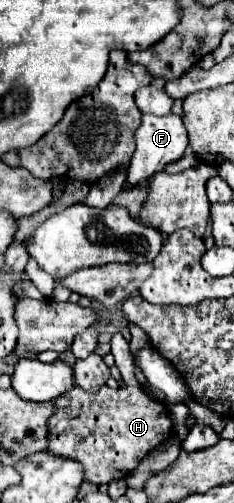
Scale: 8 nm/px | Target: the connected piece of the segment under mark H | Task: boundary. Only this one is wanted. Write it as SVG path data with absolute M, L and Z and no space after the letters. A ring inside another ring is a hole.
M120 330L112 336L110 345L115 365L123 373L126 386L120 390L110 390L108 386L104 386L98 392L86 392L84 388L78 388L78 384L74 384L70 392L54 398L52 402L58 412L50 416L50 440L46 448L46 452L52 456L78 460L84 468L84 482L96 486L126 478L150 450L154 450L168 438L168 432L172 428L166 406L146 394L134 378L134 360Z

